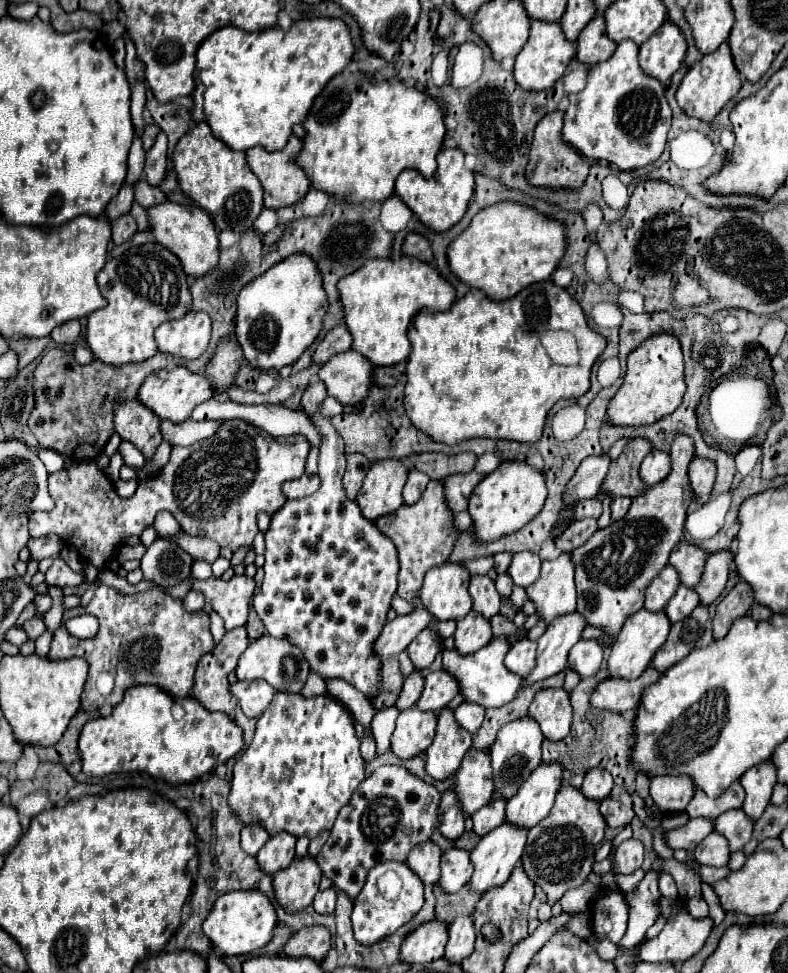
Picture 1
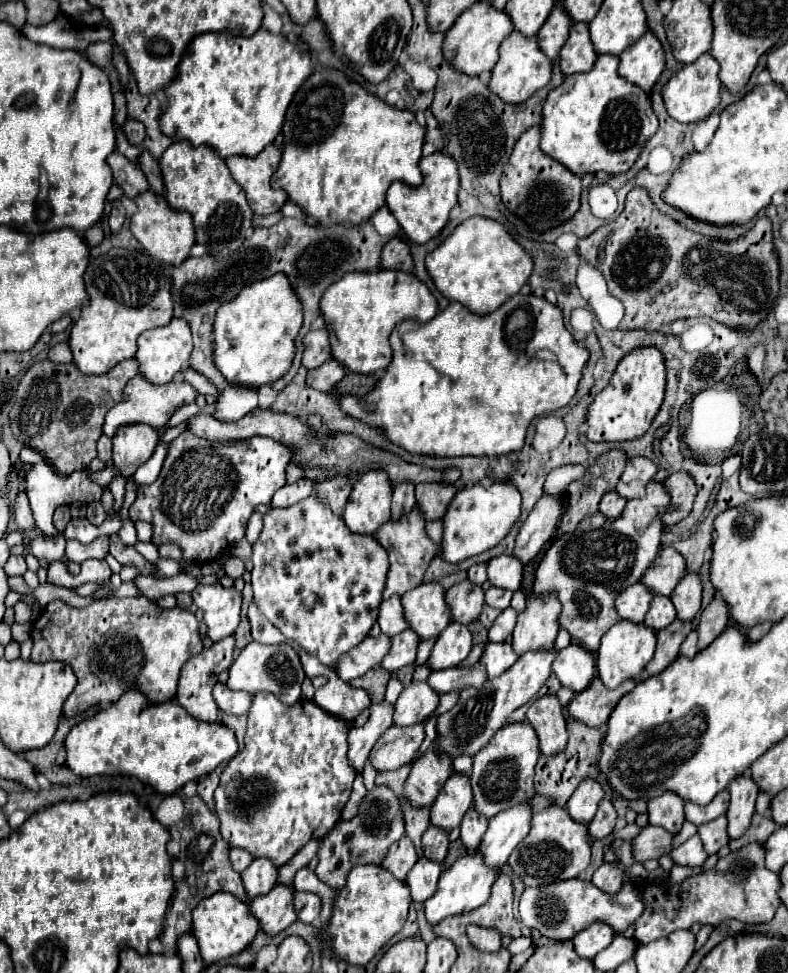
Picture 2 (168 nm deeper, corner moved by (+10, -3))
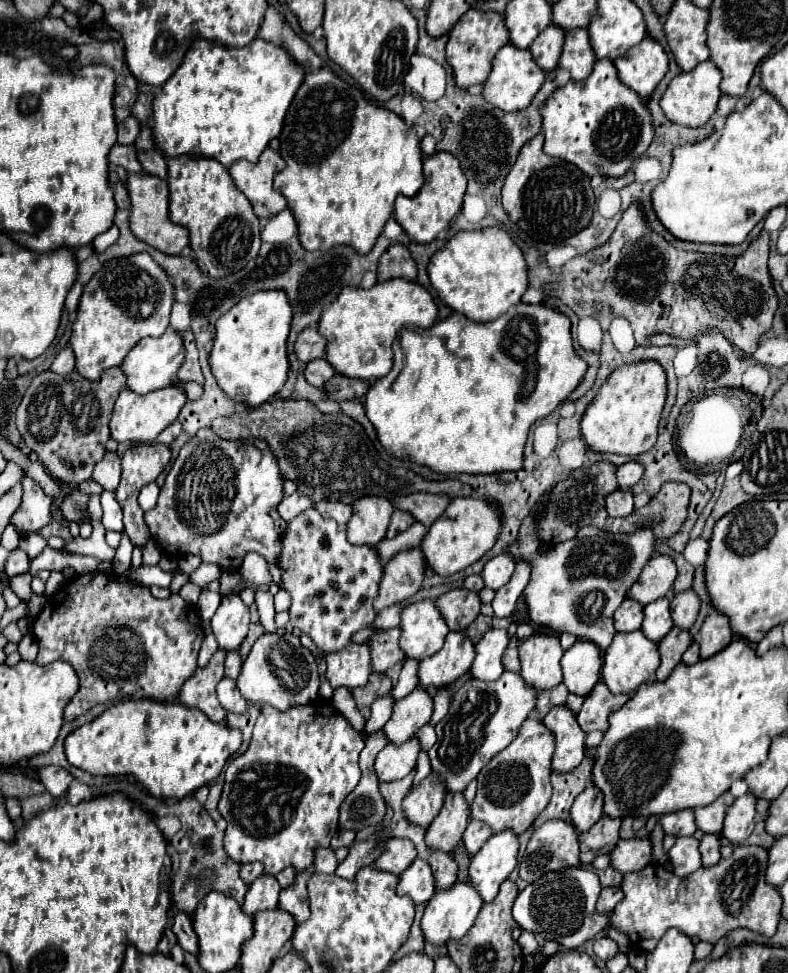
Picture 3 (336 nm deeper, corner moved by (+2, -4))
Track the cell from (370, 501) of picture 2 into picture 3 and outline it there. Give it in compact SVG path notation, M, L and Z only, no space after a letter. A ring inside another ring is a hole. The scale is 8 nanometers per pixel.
M364 496L352 504L352 518L348 522L348 540L352 544L376 546L386 538L394 506L382 496Z

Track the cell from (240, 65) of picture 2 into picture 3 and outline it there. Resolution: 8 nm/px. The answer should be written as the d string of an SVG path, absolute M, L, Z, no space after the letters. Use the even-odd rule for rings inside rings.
M198 38L192 42L184 56L184 62L174 72L174 76L162 86L162 92L154 98L154 140L160 150L168 156L208 156L222 162L226 168L236 160L258 162L260 154L266 150L268 142L280 136L284 116L292 104L304 80L304 68L298 64L286 48L256 38L242 48L224 46Z

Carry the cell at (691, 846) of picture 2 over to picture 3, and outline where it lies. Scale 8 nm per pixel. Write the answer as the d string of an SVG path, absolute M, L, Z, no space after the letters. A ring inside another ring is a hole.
M694 836L676 840L676 844L672 846L672 850L668 854L676 876L688 876L688 874L696 872L702 866L698 846L700 846L700 842Z

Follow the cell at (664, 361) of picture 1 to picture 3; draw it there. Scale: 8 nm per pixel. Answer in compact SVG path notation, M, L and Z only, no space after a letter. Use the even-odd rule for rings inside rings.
M654 360L616 368L582 416L582 438L594 452L642 454L654 446L666 404L666 372Z

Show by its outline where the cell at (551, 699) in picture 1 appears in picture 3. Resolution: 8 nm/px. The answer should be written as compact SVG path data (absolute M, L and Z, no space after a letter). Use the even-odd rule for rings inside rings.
M554 706L542 722L556 738L552 768L556 772L574 770L584 758L586 740L586 732L578 726L574 712L568 706Z

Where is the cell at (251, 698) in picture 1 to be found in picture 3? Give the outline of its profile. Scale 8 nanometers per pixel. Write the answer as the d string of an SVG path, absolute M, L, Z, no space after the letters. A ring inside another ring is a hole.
M224 678L218 684L218 700L226 712L246 712L246 708L248 708L246 698L238 692L236 682L230 678Z

